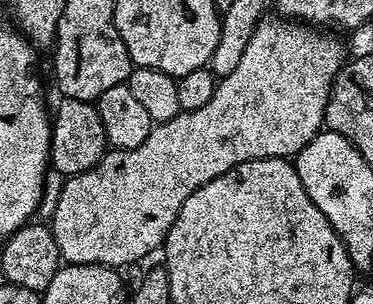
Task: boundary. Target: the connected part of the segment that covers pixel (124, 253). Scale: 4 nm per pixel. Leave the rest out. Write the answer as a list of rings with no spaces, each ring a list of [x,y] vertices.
[[[283,16],[271,17],[264,17],[257,24],[252,38],[249,39],[249,45],[246,46],[245,53],[241,56],[241,64],[237,64],[237,68],[233,68],[233,72],[229,72],[229,76],[218,79],[213,92],[213,100],[209,100],[209,104],[205,104],[205,108],[184,110],[177,116],[173,116],[173,120],[152,125],[145,144],[132,149],[131,166],[103,166],[103,198],[71,198],[71,206],[54,206],[58,208],[59,214],[53,210],[50,211],[49,225],[53,236],[57,240],[60,259],[64,263],[72,266],[97,264],[98,266],[124,268],[123,266],[131,266],[134,262],[141,261],[146,254],[151,254],[154,250],[156,253],[166,242],[169,228],[173,224],[173,220],[177,220],[177,212],[181,212],[181,204],[185,204],[185,200],[189,200],[189,196],[193,196],[193,192],[197,192],[197,188],[209,184],[209,180],[229,172],[237,164],[251,161],[252,158],[294,159],[295,155],[301,152],[301,148],[305,148],[305,144],[309,144],[309,140],[313,140],[313,136],[317,136],[320,130],[324,129],[323,117],[327,107],[327,97],[330,96],[331,85],[335,83],[335,78],[339,75],[339,69],[343,67],[345,61],[344,43],[342,41],[338,42],[331,35],[334,33],[324,32],[314,25],[304,24],[299,20],[288,20]]]

